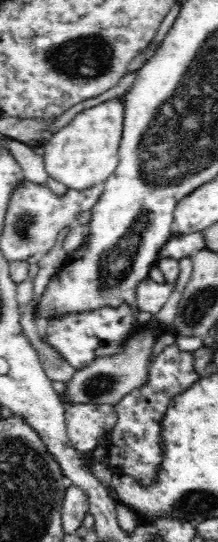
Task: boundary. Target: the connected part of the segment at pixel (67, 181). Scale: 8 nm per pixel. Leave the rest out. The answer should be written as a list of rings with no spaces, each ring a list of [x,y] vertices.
[[[115,97],[79,112],[58,133],[39,145],[49,177],[66,188],[86,190],[103,184],[119,163],[119,145],[124,125],[124,97]]]

